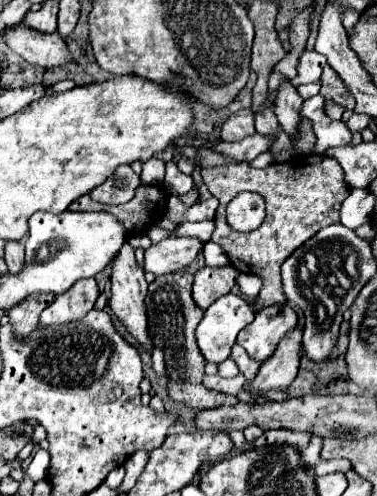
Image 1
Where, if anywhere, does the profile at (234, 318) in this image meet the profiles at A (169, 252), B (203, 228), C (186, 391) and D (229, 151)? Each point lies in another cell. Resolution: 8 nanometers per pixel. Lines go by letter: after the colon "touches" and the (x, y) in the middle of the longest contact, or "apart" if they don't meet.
A: apart
B: apart
C: touches (197, 341)
D: apart

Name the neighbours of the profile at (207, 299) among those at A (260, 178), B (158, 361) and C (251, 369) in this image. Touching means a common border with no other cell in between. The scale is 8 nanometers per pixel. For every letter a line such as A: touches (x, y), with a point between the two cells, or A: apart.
A: touches (234, 267)
B: apart
C: apart

